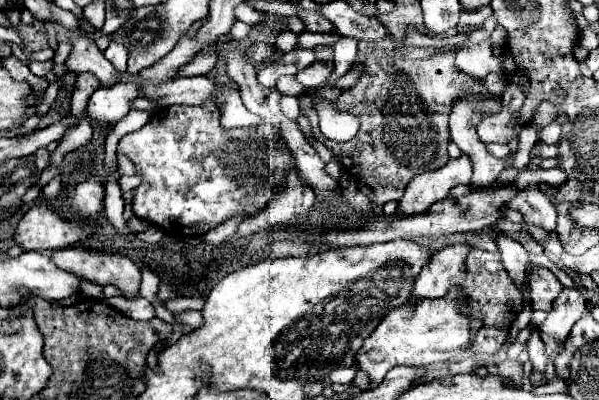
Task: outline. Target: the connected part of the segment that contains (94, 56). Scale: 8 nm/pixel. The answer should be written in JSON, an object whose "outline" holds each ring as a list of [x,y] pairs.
{"outline":[[[53,18],[49,20],[55,26],[57,32],[57,44],[61,42],[71,42],[71,54],[67,58],[67,66],[73,72],[93,72],[101,86],[113,86],[115,80],[121,82],[137,82],[141,76],[131,76],[127,72],[117,74],[117,70],[113,70],[113,66],[109,64],[107,58],[103,58],[101,50],[95,46],[95,42],[89,36],[81,36],[81,30],[67,30],[61,24],[57,24]]]}

